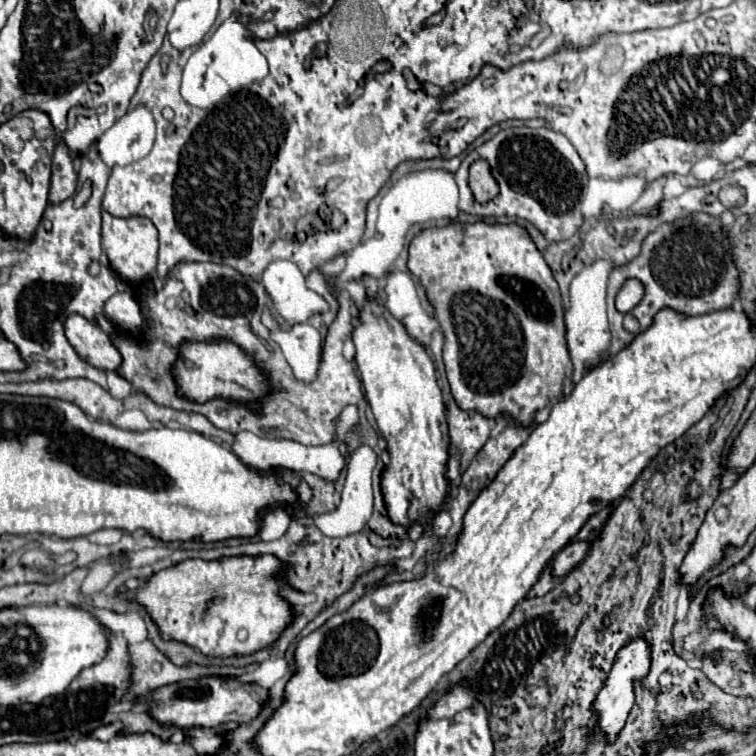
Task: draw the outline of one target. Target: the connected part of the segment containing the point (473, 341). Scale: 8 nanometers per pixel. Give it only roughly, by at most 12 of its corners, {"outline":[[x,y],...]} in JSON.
{"outline":[[524,228],[422,230],[458,406],[530,426],[572,384]]}

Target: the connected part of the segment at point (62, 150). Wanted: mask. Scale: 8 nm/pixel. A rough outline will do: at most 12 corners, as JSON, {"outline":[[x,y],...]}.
{"outline":[[58,142],[52,158],[48,202],[60,204],[76,192],[68,148]]}

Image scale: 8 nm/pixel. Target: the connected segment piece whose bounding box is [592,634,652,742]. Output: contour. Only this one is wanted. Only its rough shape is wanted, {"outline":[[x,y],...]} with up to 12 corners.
{"outline":[[644,634],[616,652],[592,712],[598,734],[616,740],[648,676]]}

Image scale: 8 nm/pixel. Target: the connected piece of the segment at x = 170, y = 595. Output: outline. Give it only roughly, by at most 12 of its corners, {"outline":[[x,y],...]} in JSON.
{"outline":[[274,556],[186,560],[134,590],[162,636],[206,656],[292,620]]}

